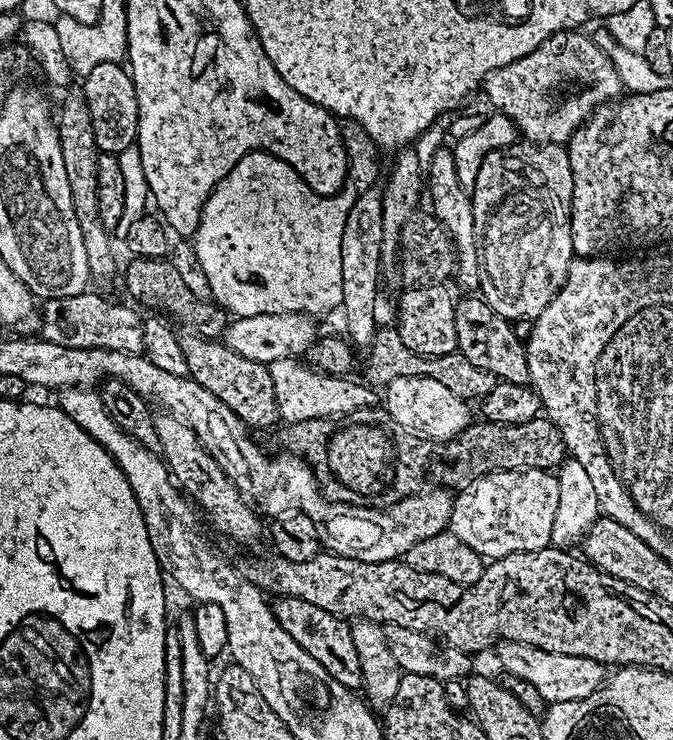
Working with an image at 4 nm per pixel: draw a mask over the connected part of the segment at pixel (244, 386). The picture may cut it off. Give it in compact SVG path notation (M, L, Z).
M184 334L179 337L182 354L186 354L188 376L198 386L210 390L218 402L230 406L249 429L268 428L278 420L275 390L272 388L271 376L265 365L247 360L229 352L222 342L195 334Z

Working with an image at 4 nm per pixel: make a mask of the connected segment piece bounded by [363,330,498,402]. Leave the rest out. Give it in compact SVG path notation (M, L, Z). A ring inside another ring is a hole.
M377 331L372 337L370 347L367 349L368 357L364 360L364 376L373 389L383 389L394 378L434 378L434 382L442 382L450 394L462 398L465 402L479 402L484 396L494 390L497 378L486 370L478 370L478 366L470 366L465 356L458 350L441 356L420 356L414 350L410 350L402 342L399 331Z

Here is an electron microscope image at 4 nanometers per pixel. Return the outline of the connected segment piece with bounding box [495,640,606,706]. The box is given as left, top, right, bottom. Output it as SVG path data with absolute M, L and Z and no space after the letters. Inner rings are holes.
M505 640L495 649L496 656L500 659L503 671L509 676L522 678L522 682L530 682L538 694L542 694L545 705L574 702L594 694L606 683L605 665L594 662L590 658L571 656L570 654L554 654L550 650L535 648L522 642Z

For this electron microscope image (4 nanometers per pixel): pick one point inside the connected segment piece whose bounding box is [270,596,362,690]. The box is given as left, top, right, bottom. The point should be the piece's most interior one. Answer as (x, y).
(328, 639)

